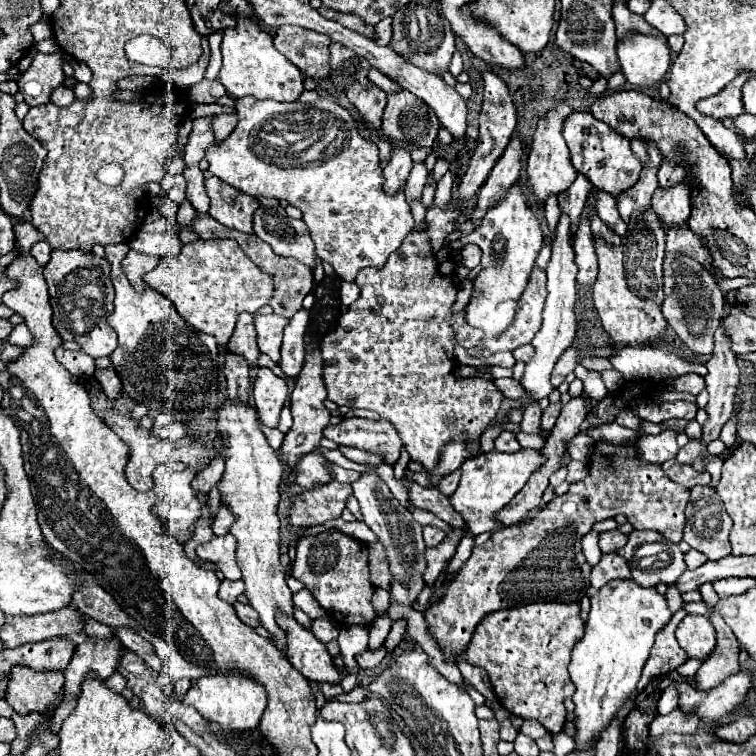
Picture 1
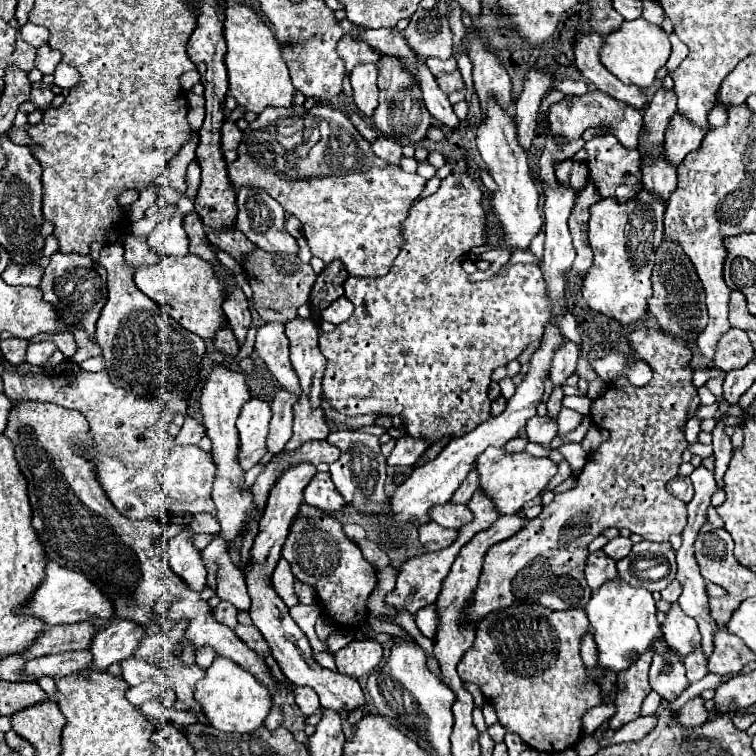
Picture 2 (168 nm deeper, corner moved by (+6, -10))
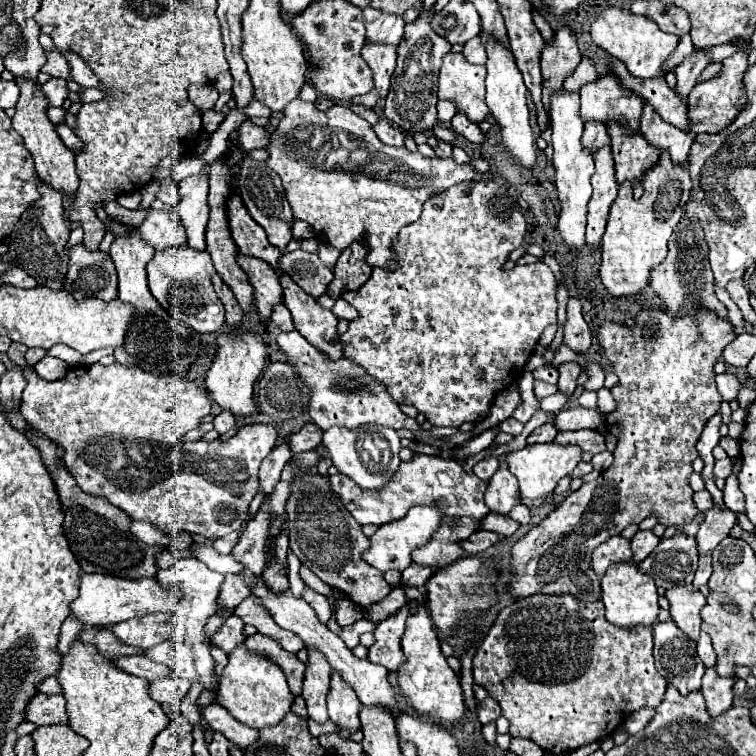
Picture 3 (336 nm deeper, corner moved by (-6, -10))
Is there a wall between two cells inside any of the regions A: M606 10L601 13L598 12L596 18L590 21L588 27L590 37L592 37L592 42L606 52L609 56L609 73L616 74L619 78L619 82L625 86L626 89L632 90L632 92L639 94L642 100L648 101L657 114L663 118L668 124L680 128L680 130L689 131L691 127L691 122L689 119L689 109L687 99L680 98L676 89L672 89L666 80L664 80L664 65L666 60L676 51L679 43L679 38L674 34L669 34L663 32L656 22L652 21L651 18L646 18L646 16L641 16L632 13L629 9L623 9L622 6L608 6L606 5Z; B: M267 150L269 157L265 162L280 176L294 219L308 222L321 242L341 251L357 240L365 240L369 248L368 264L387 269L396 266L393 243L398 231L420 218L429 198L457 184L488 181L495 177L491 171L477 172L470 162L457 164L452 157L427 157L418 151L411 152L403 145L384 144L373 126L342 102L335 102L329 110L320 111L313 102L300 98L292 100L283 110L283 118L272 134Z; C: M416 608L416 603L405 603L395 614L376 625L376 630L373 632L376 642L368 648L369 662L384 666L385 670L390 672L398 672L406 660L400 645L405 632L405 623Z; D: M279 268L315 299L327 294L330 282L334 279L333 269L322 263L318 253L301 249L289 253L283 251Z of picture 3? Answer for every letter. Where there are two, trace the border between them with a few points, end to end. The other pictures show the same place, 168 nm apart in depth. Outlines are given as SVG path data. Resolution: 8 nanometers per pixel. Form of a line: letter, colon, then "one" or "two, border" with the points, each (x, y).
A: two, border (610, 58), (614, 57), (621, 61), (633, 75), (638, 77), (646, 78), (663, 75)
B: one
C: one
D: one

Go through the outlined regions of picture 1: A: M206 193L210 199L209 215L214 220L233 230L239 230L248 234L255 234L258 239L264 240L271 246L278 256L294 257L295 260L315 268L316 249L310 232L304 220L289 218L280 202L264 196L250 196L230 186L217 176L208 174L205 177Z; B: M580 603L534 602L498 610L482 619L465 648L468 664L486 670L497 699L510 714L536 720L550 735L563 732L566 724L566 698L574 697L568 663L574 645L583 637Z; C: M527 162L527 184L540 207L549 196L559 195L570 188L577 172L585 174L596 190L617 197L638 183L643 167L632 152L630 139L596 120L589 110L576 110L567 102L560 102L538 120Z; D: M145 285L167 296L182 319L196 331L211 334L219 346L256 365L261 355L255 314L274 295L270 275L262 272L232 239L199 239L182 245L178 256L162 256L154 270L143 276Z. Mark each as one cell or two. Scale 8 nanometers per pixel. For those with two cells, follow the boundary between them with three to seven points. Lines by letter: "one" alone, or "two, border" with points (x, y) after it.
A: two, border (256, 197), (257, 207), (252, 215), (253, 232)
B: one
C: two, border (576, 110), (564, 120), (561, 134), (567, 146), (571, 164), (577, 171)
D: two, border (254, 315), (243, 311), (236, 318), (233, 331), (225, 346)

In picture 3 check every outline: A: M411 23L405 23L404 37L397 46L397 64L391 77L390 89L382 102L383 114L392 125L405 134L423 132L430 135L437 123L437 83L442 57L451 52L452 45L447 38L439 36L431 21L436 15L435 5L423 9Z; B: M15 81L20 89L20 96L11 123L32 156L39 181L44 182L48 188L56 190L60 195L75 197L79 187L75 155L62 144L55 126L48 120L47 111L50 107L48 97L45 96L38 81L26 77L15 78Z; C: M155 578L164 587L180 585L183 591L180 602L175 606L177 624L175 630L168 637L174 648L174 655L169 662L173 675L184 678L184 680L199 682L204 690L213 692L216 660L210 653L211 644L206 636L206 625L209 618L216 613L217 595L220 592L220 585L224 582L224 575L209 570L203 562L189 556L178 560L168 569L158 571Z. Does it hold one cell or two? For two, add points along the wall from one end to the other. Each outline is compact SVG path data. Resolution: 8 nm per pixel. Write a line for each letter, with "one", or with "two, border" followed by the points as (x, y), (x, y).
A: one
B: one
C: one

